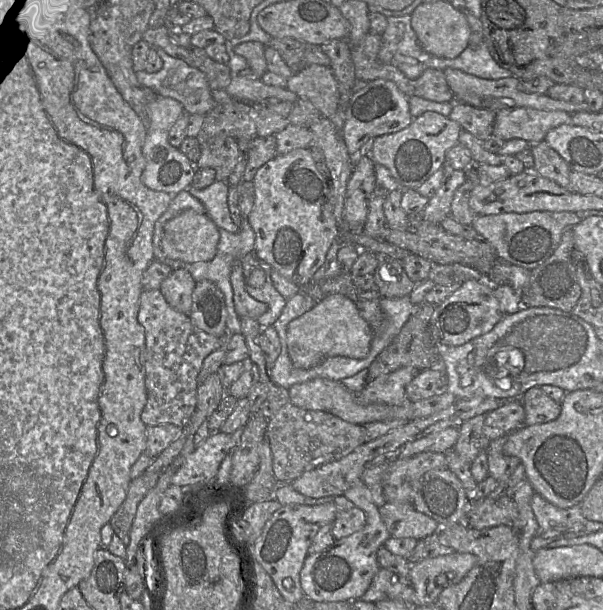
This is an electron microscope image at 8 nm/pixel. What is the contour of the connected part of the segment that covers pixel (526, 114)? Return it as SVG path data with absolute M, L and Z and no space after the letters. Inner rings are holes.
M530 107L502 108L496 112L493 135L504 141L517 138L535 145L544 141L551 129L564 124L573 124L572 114Z

